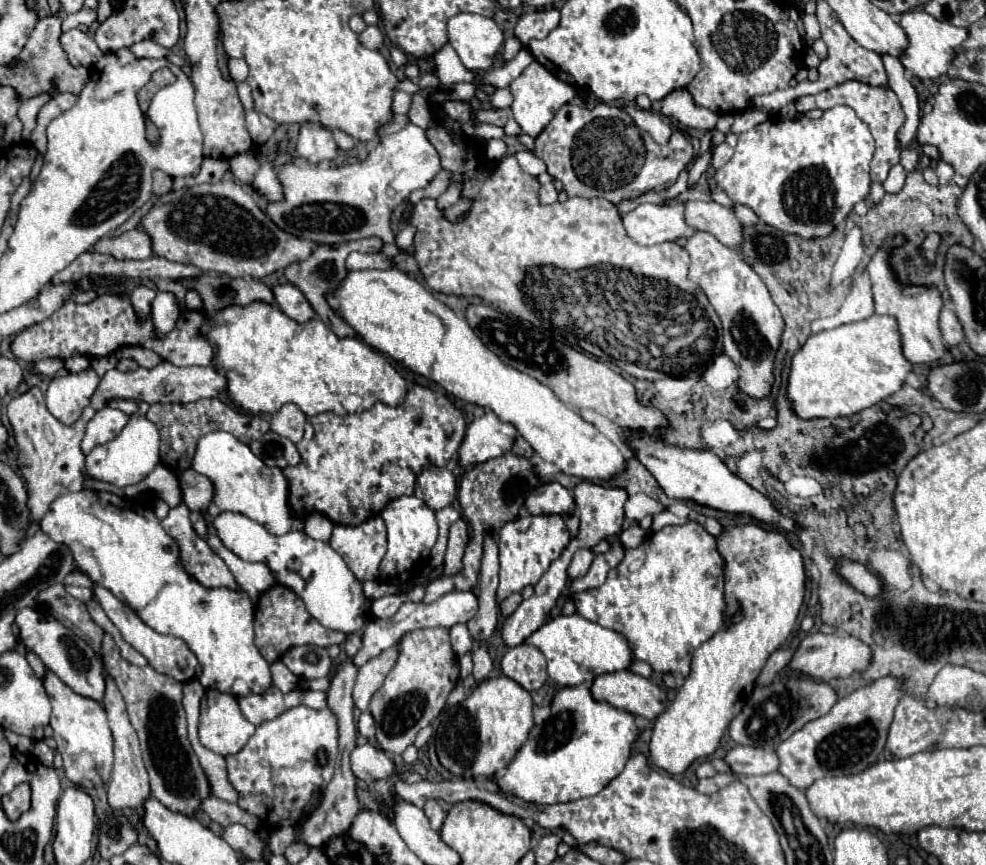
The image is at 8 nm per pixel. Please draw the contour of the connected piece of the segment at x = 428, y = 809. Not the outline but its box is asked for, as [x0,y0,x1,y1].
[423,800,445,830]

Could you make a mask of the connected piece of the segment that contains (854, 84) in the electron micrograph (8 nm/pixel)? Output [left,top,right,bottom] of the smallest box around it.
[795,80,905,182]

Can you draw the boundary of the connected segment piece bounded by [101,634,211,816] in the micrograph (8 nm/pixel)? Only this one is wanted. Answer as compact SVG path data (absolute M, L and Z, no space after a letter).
M105 634L101 646L101 662L109 676L115 678L125 702L131 724L135 726L143 750L143 762L151 778L151 794L169 810L191 816L203 798L211 794L207 776L203 774L199 760L187 740L187 720L181 704L181 684L165 674L147 666L133 666L121 658L113 638Z

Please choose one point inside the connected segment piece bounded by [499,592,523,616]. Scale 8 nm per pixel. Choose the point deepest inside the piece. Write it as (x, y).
(509, 605)

